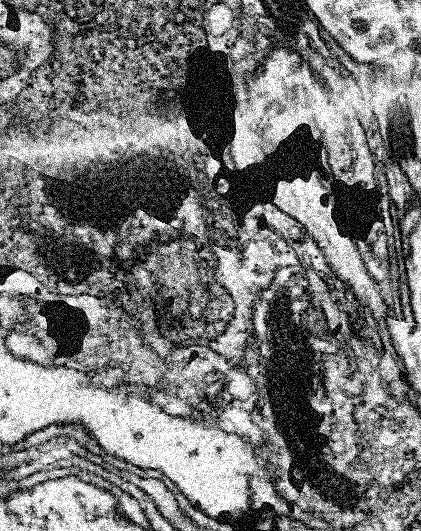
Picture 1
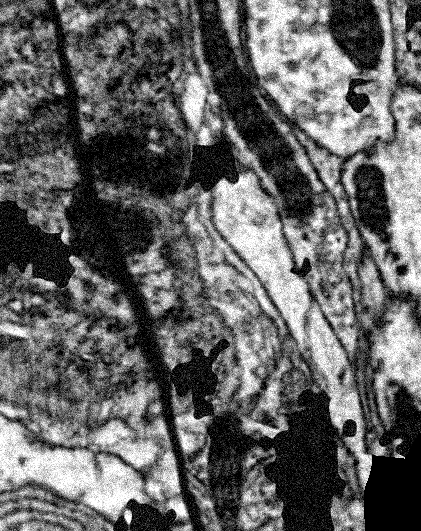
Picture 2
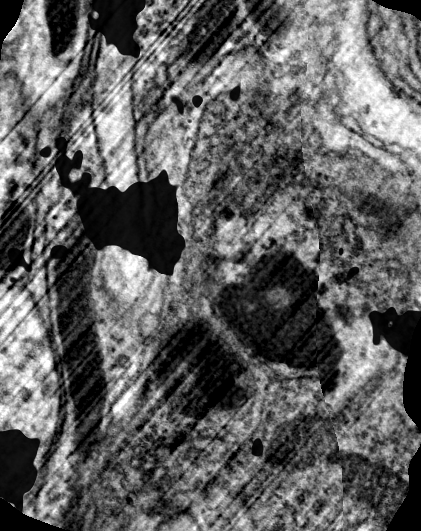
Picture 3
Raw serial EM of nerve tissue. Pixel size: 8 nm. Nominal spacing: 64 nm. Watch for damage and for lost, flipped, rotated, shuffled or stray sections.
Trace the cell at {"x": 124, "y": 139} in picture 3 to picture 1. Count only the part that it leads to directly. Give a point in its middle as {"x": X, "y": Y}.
{"x": 272, "y": 140}

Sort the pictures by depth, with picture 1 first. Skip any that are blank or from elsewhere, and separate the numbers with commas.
1, 2, 3

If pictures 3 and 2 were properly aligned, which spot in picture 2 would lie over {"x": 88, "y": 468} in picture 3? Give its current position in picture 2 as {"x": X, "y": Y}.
{"x": 203, "y": 23}

